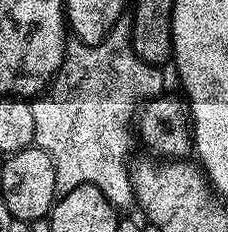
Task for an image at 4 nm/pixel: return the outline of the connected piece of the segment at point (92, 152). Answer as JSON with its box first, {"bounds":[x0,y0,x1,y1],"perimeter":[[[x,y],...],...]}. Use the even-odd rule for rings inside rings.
{"bounds":[30,16,164,211],"perimeter":[[[122,16],[122,18],[110,29],[108,39],[101,41],[98,45],[86,45],[83,41],[77,39],[67,40],[66,54],[62,56],[62,65],[58,68],[57,73],[54,74],[53,81],[50,82],[48,88],[41,94],[41,96],[30,101],[30,106],[32,107],[32,119],[36,119],[34,145],[37,146],[37,148],[43,149],[52,159],[52,167],[56,167],[56,187],[58,188],[59,194],[72,191],[72,187],[95,185],[96,187],[100,187],[100,191],[104,191],[106,198],[111,201],[115,209],[119,211],[125,211],[129,205],[133,206],[135,204],[134,189],[130,185],[130,169],[128,168],[128,161],[126,165],[126,156],[130,153],[130,133],[132,137],[132,126],[136,121],[136,107],[141,106],[152,97],[161,97],[164,93],[164,89],[162,89],[163,70],[152,65],[144,64],[136,55],[136,51],[134,50],[134,40],[130,37],[130,23],[131,18],[129,16]]]}

